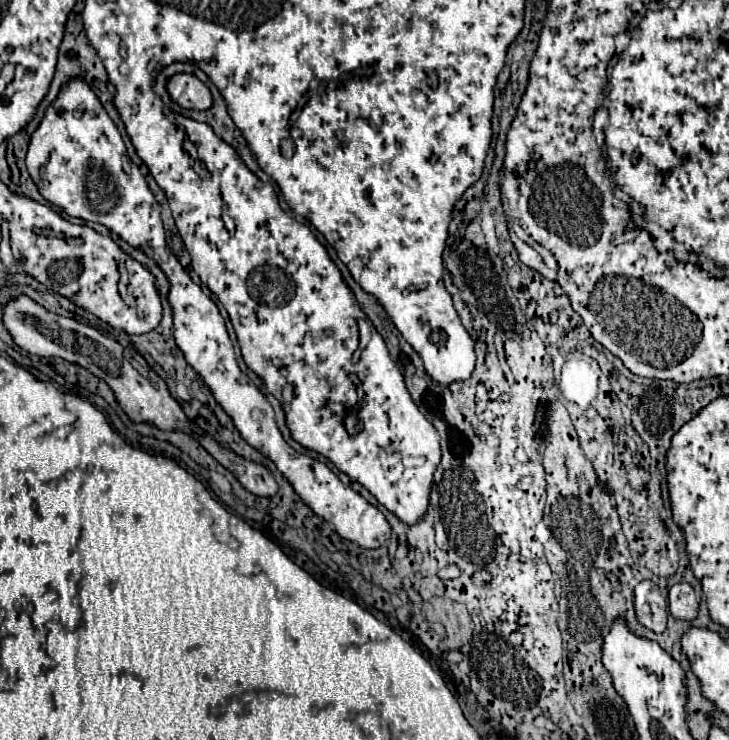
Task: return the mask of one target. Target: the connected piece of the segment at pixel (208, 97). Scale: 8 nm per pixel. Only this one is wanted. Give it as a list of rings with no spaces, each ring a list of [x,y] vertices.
[[[176,74],[168,82],[168,92],[176,104],[192,110],[212,108],[212,94],[206,84],[202,84],[192,74]]]

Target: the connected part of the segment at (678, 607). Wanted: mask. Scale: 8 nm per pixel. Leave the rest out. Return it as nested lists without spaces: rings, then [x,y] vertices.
[[[676,584],[670,588],[670,612],[682,620],[694,620],[698,610],[698,600],[690,584]]]

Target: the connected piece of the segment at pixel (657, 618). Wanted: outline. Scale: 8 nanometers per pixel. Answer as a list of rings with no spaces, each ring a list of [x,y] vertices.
[[[640,582],[636,586],[634,598],[636,618],[648,630],[662,634],[666,630],[666,600],[660,596],[660,590],[652,582]]]

